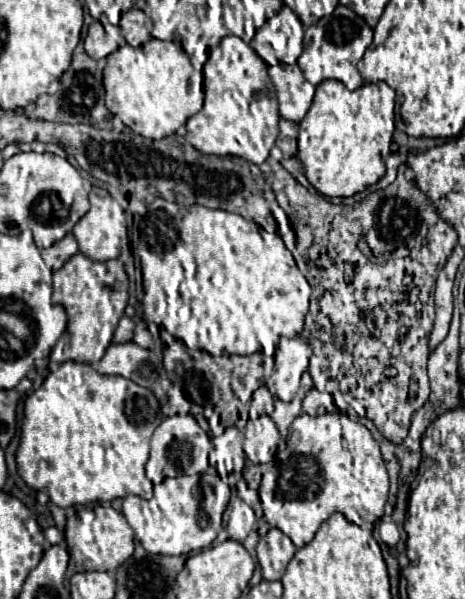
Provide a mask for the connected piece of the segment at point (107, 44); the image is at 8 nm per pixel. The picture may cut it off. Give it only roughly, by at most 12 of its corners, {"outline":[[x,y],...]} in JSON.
{"outline":[[94,20],[84,38],[90,58],[106,58],[120,46],[120,36],[110,38]]}

